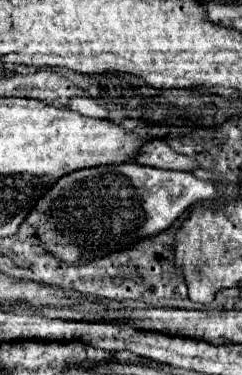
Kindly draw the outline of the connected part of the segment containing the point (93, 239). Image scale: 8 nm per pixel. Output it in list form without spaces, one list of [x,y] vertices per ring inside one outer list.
[[[137,162],[83,168],[67,176],[61,176],[33,206],[33,210],[25,218],[25,224],[37,228],[35,236],[41,240],[41,248],[45,248],[51,256],[59,258],[65,264],[75,264],[79,260],[87,262],[93,258],[127,250],[135,246],[139,240],[151,238],[167,230],[189,206],[197,202],[215,200],[219,196],[219,190],[221,190],[219,184],[213,184],[213,180],[201,180],[193,172],[151,168],[141,166]]]

